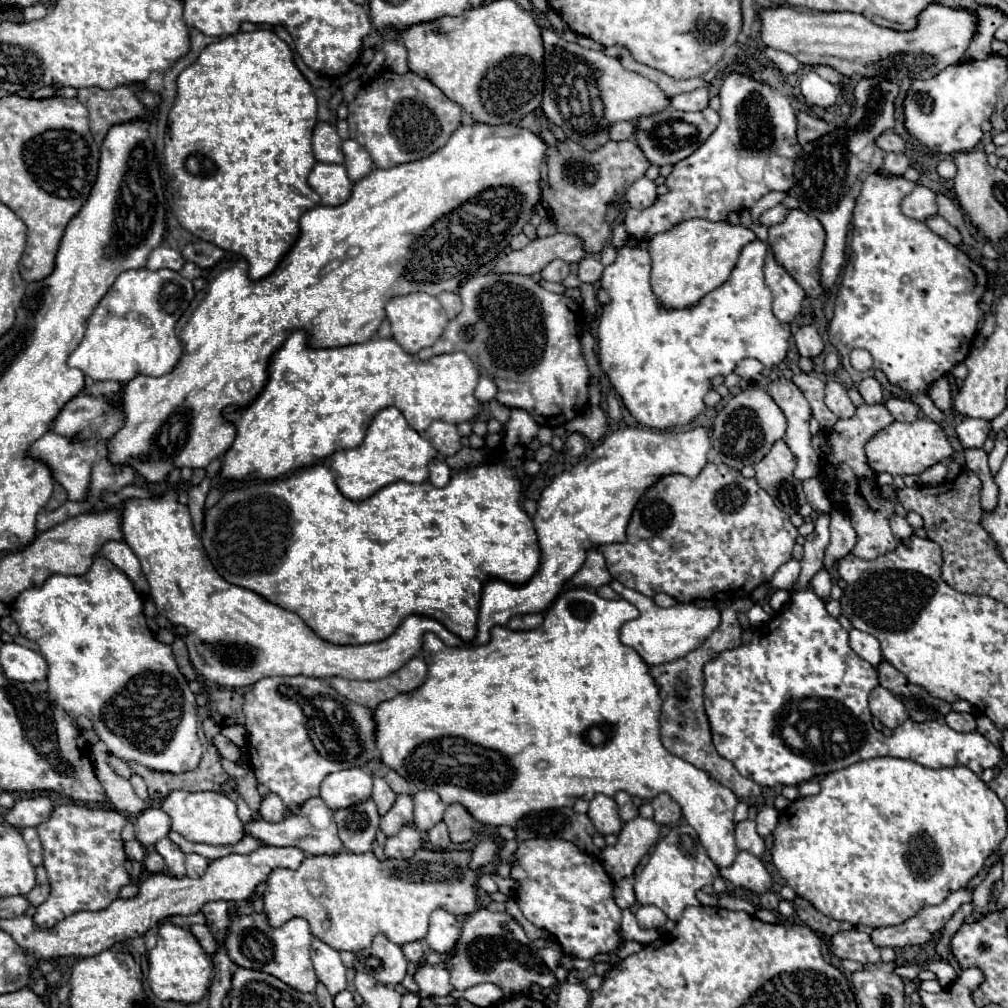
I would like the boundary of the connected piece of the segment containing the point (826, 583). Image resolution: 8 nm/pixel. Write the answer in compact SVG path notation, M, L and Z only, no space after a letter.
M822 569L822 571L818 571L816 575L814 575L814 579L812 579L812 589L814 589L814 593L818 593L818 597L822 599L822 601L828 601L830 599L830 575L828 575L828 571L826 569Z

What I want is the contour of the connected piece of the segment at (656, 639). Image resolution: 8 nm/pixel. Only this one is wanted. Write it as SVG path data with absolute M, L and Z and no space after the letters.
M612 579L610 587L616 589L622 599L630 601L640 611L638 619L632 619L622 627L620 639L624 645L634 647L648 665L670 663L686 657L686 653L698 649L698 645L702 645L702 641L706 641L706 637L710 637L710 633L720 625L720 609L714 605L702 607L696 603L676 603L668 609L662 609L650 597L624 587L618 579Z

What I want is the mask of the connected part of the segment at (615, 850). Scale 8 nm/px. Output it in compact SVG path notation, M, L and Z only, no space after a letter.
M642 815L624 823L618 843L602 849L602 865L612 879L632 875L638 861L660 841L660 825Z

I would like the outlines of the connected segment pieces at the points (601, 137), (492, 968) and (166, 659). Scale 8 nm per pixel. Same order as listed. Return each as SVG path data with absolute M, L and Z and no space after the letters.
M542 29L542 39L546 49L544 115L558 125L570 141L578 141L584 149L600 149L606 141L610 141L610 125L618 121L636 121L638 117L650 117L650 113L668 109L670 97L650 79L624 69L618 59L600 51L584 49L578 43L568 43L550 29Z
M480 907L476 913L468 915L462 927L462 935L450 957L450 985L454 989L470 989L480 983L496 983L502 987L506 997L522 995L532 983L540 987L552 987L556 983L556 967L560 955L558 951L546 947L536 949L526 937L524 929L504 911L490 913Z
M96 555L84 575L52 575L42 587L24 591L12 605L12 619L18 623L20 635L40 645L40 653L48 663L46 681L50 699L74 719L80 715L92 719L98 733L108 731L108 739L102 741L110 755L124 761L138 761L146 769L160 773L184 773L196 769L202 757L196 697L174 661L172 647L160 643L148 629L142 607L144 599L128 575L106 557Z

